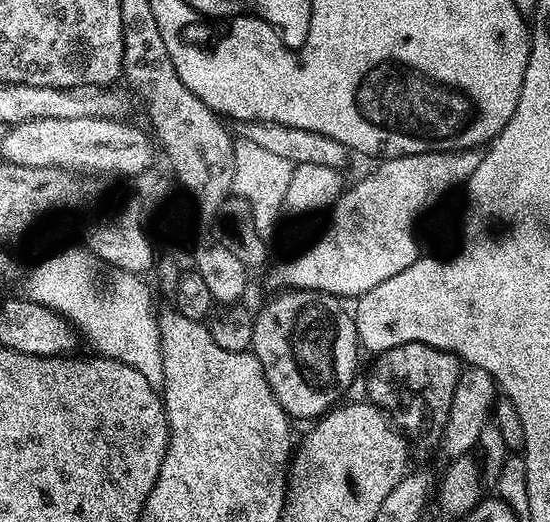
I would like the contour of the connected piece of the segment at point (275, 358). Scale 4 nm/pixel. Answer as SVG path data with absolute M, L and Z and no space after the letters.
M288 288L254 314L250 348L259 358L277 403L292 419L322 417L355 377L361 346L355 334L354 316L348 310L346 313L343 305L332 293Z

